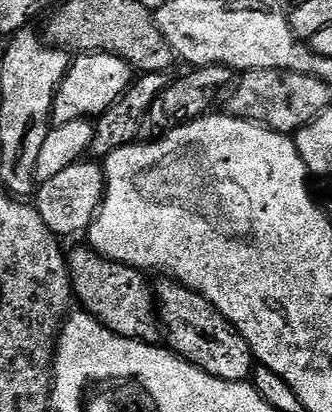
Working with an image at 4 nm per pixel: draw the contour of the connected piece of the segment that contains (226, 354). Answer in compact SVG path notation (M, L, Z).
M167 277L155 284L154 300L158 318L166 328L166 343L181 359L193 363L198 369L210 373L210 377L218 377L222 381L245 382L252 374L254 360L248 343L238 333L238 329L206 297L197 291L191 291L186 285L177 283Z

